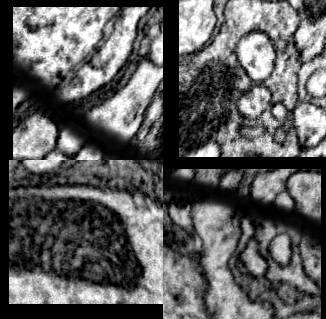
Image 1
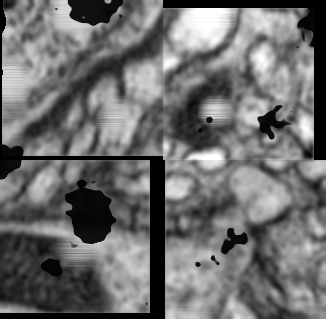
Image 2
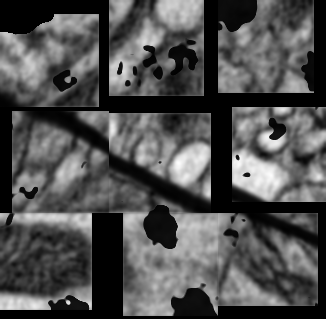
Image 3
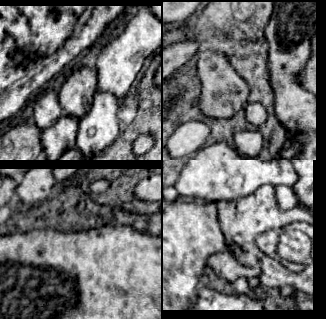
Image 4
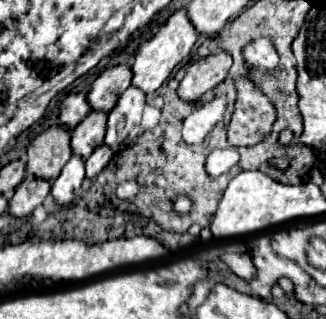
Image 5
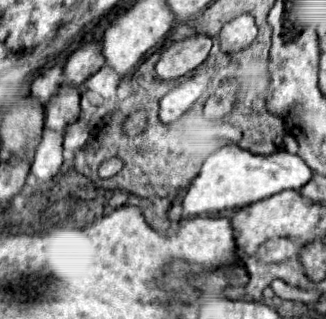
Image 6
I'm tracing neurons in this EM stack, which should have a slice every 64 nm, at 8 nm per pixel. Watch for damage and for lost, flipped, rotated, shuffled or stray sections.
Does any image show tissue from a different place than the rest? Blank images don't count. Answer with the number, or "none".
none

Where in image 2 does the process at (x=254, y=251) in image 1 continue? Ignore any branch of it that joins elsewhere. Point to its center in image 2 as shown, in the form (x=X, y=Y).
(x=277, y=296)

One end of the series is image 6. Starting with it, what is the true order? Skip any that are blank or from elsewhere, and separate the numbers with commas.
6, 5, 4, 3, 2, 1

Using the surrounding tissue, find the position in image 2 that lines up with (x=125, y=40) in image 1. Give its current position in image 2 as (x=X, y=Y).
(x=152, y=17)

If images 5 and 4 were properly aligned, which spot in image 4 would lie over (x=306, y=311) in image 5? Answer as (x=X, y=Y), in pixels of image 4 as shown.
(x=281, y=295)

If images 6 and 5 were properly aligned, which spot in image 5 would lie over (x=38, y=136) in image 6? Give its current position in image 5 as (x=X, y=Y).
(x=66, y=154)

